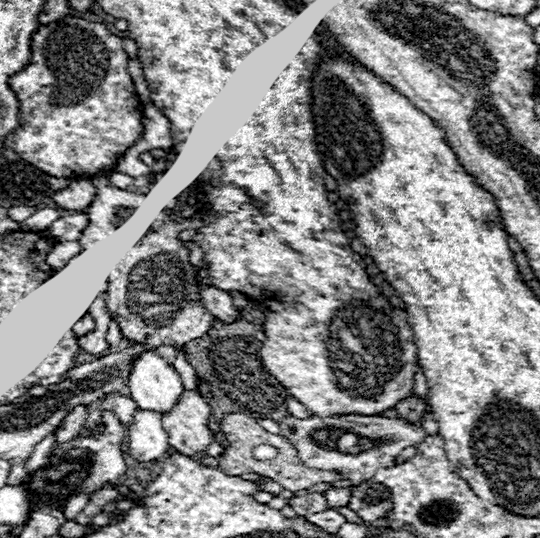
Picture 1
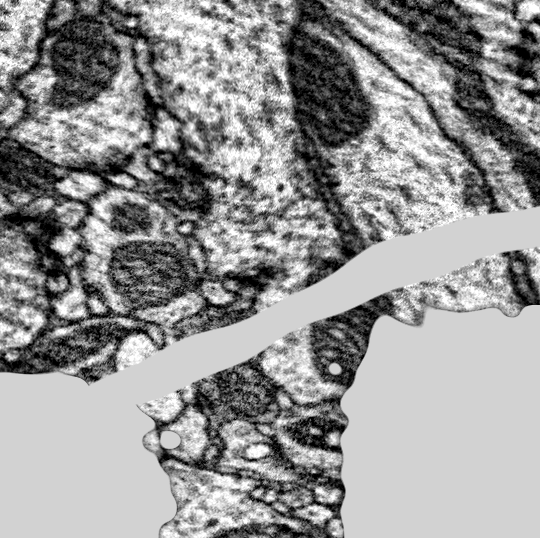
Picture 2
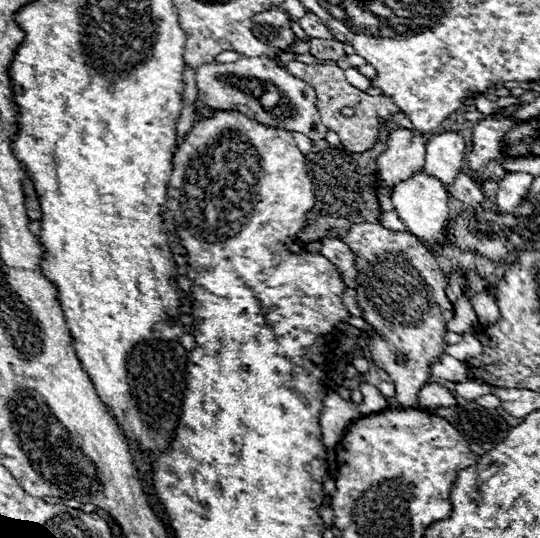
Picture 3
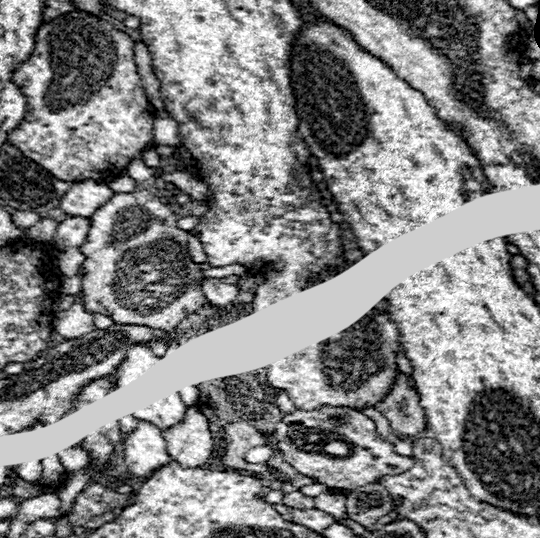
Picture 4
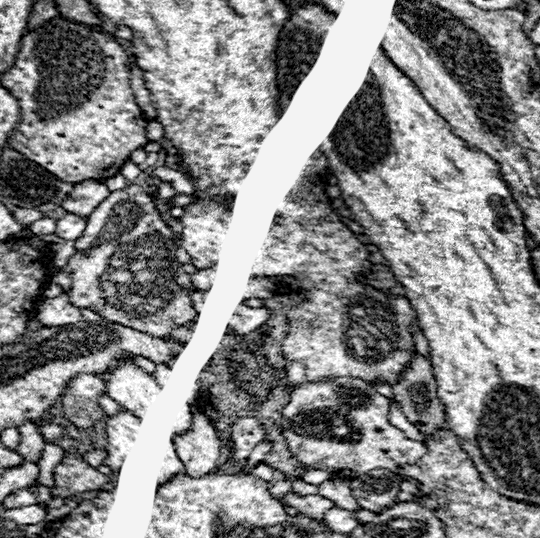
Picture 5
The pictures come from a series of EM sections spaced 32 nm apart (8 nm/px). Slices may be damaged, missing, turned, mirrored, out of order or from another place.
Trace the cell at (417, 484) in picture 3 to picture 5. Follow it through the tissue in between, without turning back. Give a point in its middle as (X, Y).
(81, 118)

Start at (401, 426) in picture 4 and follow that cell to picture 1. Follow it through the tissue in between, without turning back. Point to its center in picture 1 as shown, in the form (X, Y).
(411, 408)

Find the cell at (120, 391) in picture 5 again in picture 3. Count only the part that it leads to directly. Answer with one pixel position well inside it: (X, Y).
(421, 201)

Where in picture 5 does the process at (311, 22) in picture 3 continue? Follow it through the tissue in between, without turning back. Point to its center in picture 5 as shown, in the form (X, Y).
(312, 507)

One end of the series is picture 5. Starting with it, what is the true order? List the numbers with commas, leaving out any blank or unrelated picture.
5, 4, 2, 1, 3

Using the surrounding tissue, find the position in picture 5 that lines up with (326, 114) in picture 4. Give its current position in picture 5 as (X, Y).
(349, 126)

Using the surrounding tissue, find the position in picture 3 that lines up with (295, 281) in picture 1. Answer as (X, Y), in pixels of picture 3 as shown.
(259, 262)

